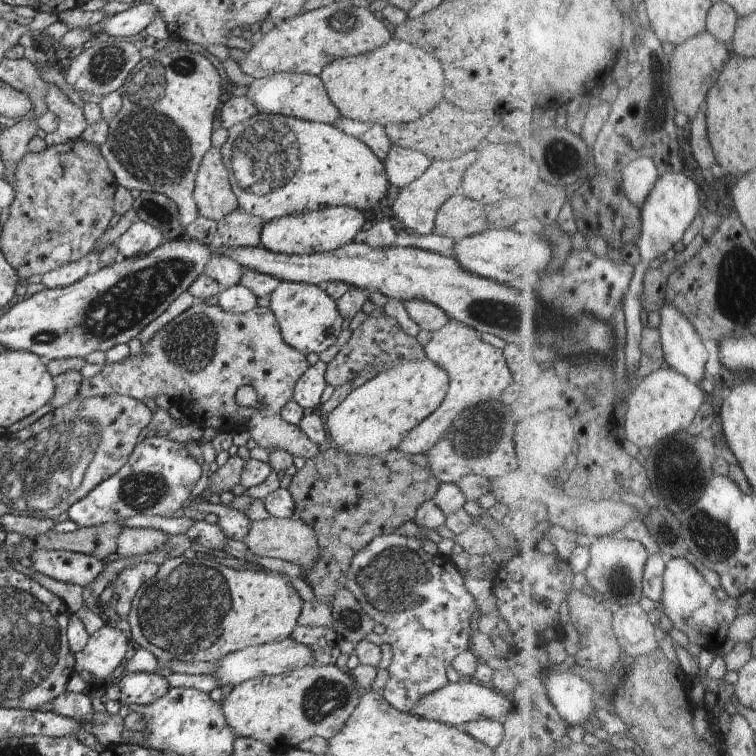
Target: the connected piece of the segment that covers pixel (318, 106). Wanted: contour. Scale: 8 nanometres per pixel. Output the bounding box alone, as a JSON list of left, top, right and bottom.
[246,72,341,125]

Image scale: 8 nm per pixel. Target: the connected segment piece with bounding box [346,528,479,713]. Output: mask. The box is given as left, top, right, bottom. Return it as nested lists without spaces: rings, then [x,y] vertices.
[[[422,528],[418,537],[408,537],[402,533],[375,536],[354,554],[346,578],[346,588],[360,602],[362,610],[377,624],[386,627],[385,639],[392,646],[393,655],[387,668],[389,678],[381,695],[396,710],[404,713],[412,713],[420,698],[449,683],[446,678],[448,667],[458,654],[470,649],[470,622],[479,608],[465,587],[461,571],[454,566],[450,557],[442,554],[429,555],[423,550],[421,541],[426,537],[426,532]]]

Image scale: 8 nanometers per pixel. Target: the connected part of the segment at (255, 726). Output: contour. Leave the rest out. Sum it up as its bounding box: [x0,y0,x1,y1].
[221,664,362,753]

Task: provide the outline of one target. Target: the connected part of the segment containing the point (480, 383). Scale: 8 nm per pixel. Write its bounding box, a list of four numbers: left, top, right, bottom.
[397,319,513,455]

